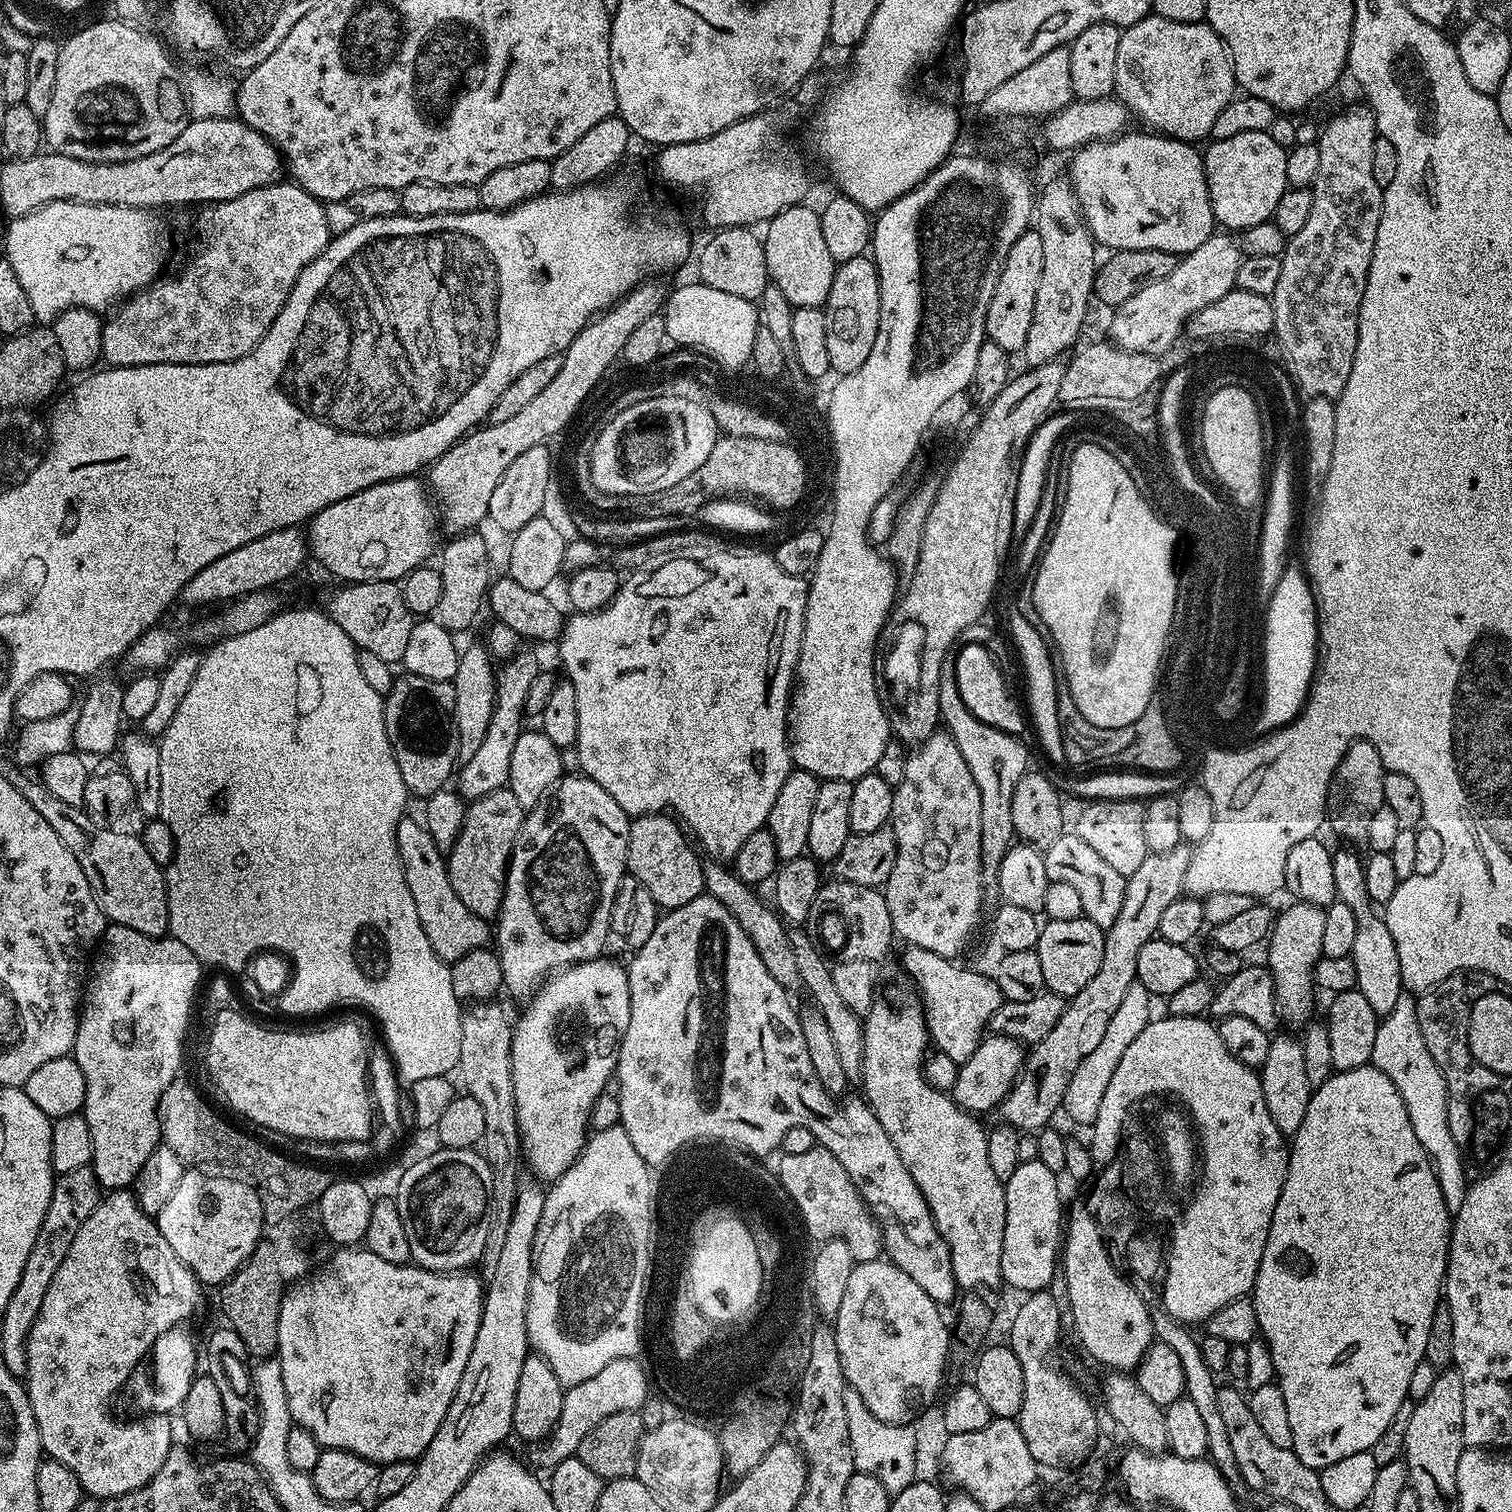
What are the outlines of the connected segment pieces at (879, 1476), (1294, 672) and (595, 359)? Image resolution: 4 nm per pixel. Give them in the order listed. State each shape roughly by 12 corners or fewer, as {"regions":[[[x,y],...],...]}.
{"regions":[[[843,1395],[855,1471],[897,1496],[918,1479],[912,1424]],[[1311,587],[1271,593],[1261,725],[1296,719],[1318,647]],[[640,284],[592,319],[514,418],[430,465],[449,537],[483,525],[494,486],[575,418],[626,338],[663,309]]]}

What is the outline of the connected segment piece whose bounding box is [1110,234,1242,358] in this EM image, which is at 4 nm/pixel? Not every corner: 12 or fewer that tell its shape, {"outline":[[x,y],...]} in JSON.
{"outline":[[1214,234],[1115,305],[1111,343],[1157,358],[1236,287],[1242,249]]}

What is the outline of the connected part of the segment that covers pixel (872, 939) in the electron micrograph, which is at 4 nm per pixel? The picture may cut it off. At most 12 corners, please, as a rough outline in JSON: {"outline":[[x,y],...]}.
{"outline":[[839,878],[817,901],[848,932],[841,959],[880,962],[895,935],[883,891]]}

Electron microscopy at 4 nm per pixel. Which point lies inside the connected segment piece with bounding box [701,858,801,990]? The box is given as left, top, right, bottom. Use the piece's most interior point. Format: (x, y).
(762, 923)

